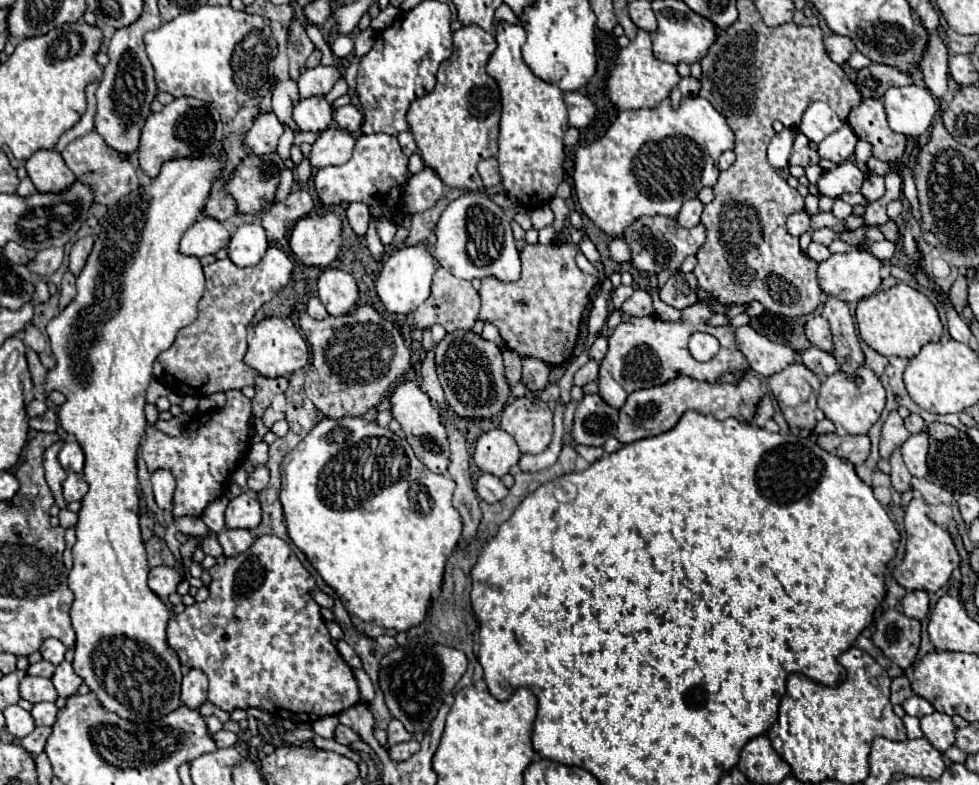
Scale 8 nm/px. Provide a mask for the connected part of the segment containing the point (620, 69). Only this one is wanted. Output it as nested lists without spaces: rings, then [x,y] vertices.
[[[638,30],[636,38],[620,50],[616,66],[608,74],[606,82],[606,94],[608,98],[620,108],[620,110],[632,110],[632,108],[654,108],[664,98],[670,96],[670,90],[678,84],[680,74],[674,64],[660,62],[652,54],[652,40],[650,32]]]

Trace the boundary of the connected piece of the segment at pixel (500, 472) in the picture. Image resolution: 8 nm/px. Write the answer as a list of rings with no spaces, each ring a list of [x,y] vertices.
[[[504,430],[484,432],[476,442],[474,462],[482,472],[490,472],[498,478],[510,472],[512,466],[518,464],[522,452],[516,440]]]

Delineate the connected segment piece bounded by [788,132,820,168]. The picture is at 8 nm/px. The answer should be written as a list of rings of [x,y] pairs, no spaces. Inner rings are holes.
[[[800,132],[794,140],[794,150],[792,150],[792,156],[790,156],[790,166],[792,164],[798,164],[802,168],[806,166],[812,166],[812,164],[818,164],[820,162],[820,156],[814,148],[810,148],[810,140]]]

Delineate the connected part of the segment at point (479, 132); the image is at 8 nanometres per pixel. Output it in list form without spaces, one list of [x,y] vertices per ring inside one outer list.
[[[464,26],[454,32],[454,52],[438,68],[434,92],[414,100],[408,110],[408,124],[428,168],[434,168],[442,182],[450,188],[480,190],[482,178],[476,164],[496,156],[498,122],[500,122],[500,90],[486,74],[486,64],[496,50],[492,34],[480,26]]]

